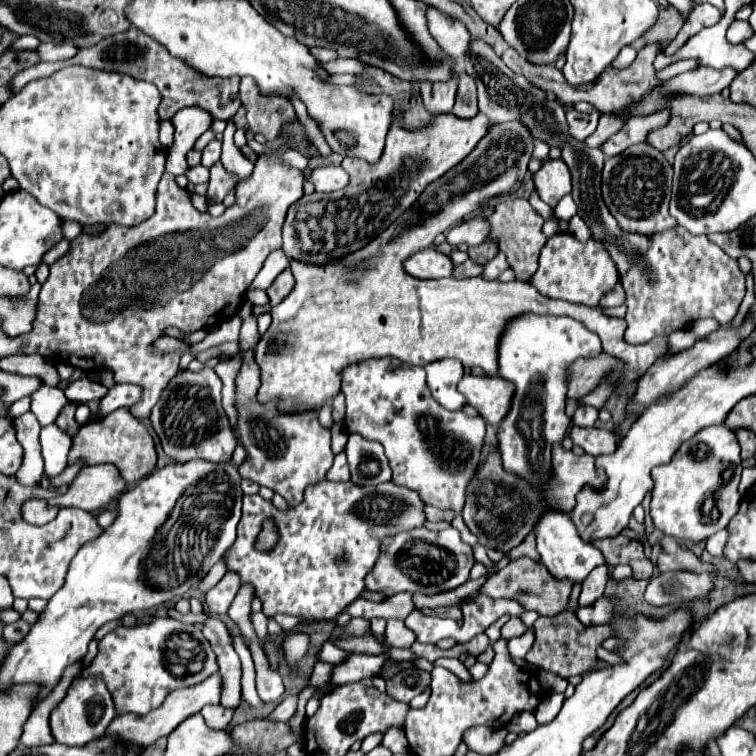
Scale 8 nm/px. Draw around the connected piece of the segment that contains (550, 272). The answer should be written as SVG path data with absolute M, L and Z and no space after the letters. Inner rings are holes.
M558 232L544 244L538 260L538 270L536 274L532 274L530 284L536 286L536 290L548 298L598 306L600 298L608 294L618 280L620 276L616 264L600 240L588 238L588 242L580 242L570 232Z

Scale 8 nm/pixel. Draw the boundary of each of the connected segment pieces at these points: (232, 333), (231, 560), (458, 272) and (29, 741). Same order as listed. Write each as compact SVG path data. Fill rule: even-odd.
M237 315L233 316L226 322L222 322L218 329L209 333L201 342L193 344L191 346L190 353L182 356L179 366L179 372L182 372L186 369L186 365L188 363L186 361L193 360L194 355L197 352L226 342L238 342L241 325L241 319Z
M324 480L324 482L318 482L316 486L310 486L308 492L304 492L304 500L298 506L292 506L288 510L274 508L274 504L270 500L264 500L260 494L244 496L242 520L238 524L238 538L232 544L232 548L224 554L228 562L228 570L238 572L242 582L254 584L256 596L262 600L264 604L262 612L266 616L290 614L304 620L316 620L316 618L332 620L364 592L364 580L372 572L380 556L380 542L386 536L394 536L406 530L414 530L416 526L424 526L426 522L424 506L426 504L416 494L416 490L394 484L392 480L378 486L360 486L354 482ZM266 518L276 520L280 540L272 552L260 554L254 550L254 542ZM340 556L346 558L344 566L338 564Z
M466 260L460 266L454 266L454 272L452 272L452 276L456 278L470 278L470 276L480 276L480 274L482 274L482 266L472 260Z
M82 661L66 668L58 686L44 699L44 702L40 702L38 708L32 710L32 714L26 722L24 734L20 738L20 742L24 746L42 746L42 744L54 742L52 728L50 728L50 712L64 698L72 680L79 674L81 666Z

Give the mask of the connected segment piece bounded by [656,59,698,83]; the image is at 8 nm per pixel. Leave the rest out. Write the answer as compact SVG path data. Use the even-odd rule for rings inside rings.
M681 59L662 70L658 70L656 76L660 83L663 83L677 74L681 74L687 70L693 70L696 66L698 66L698 62L694 59Z

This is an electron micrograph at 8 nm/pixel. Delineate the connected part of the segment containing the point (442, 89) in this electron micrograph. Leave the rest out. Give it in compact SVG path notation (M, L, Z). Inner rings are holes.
M450 78L448 82L420 82L420 92L424 98L424 104L430 112L444 114L452 112L454 96L458 88L458 78Z

